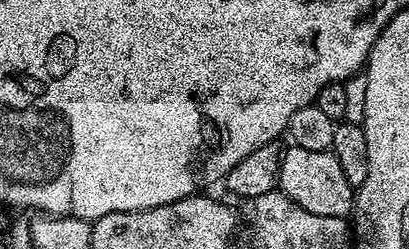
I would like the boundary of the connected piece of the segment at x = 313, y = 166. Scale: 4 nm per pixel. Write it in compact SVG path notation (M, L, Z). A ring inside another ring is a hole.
M295 145L287 146L282 152L277 190L296 201L300 209L308 209L308 213L316 213L320 217L346 219L354 210L356 188L348 185L348 177L344 177L344 169L340 169L340 161L336 161L331 150L317 151Z

